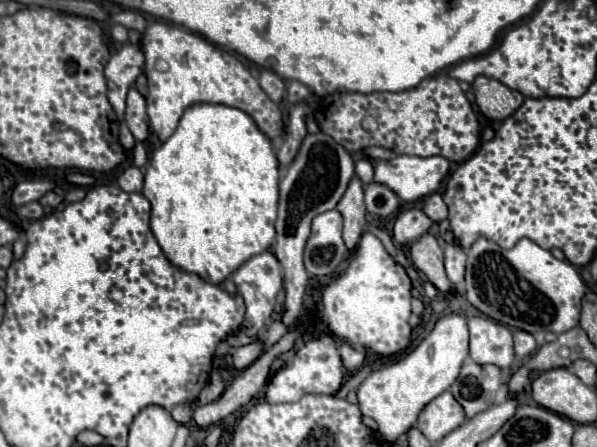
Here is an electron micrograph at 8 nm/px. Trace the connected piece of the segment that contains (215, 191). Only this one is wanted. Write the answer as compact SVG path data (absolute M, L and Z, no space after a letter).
M198 103L192 105L184 111L174 135L152 153L152 161L146 167L144 173L144 197L150 201L152 211L150 211L150 229L158 241L158 245L162 247L166 259L176 265L178 269L186 271L186 273L196 273L198 277L202 277L206 283L212 285L220 285L222 281L226 281L244 261L248 261L252 255L264 253L274 239L274 221L276 221L276 207L278 207L278 179L280 179L280 171L278 171L278 161L274 155L274 149L268 141L266 135L262 135L258 131L258 127L254 125L252 117L248 117L244 111L234 109L234 107L226 107L226 105L210 105L210 103Z

